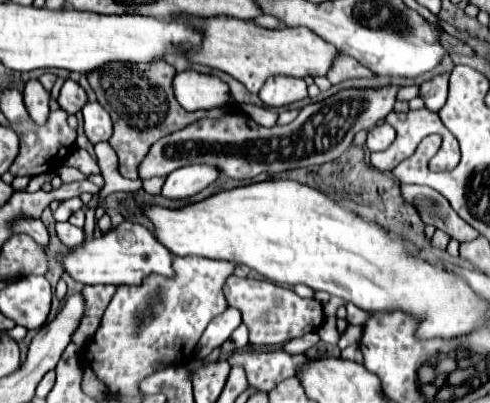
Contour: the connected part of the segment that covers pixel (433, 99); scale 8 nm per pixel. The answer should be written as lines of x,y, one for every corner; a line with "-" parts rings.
438,74
420,86
420,98
426,102
428,110
438,112
438,108
442,108
442,104
446,102
446,96
448,96
448,74

